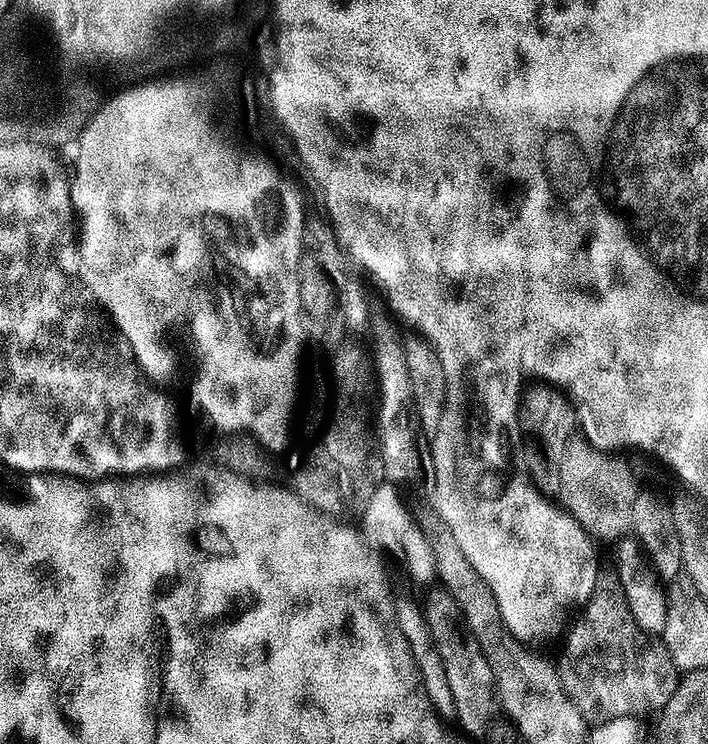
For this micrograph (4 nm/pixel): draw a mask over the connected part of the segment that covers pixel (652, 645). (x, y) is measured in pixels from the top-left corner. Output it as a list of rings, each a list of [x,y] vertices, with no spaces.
[[[610,590],[609,593],[599,597],[593,593],[588,599],[588,603],[583,605],[580,614],[581,616],[576,620],[576,625],[568,632],[568,641],[564,644],[564,653],[560,656],[560,664],[558,663],[560,685],[564,688],[564,692],[568,695],[570,702],[574,704],[576,709],[584,713],[585,717],[590,718],[593,725],[598,725],[610,722],[612,718],[621,718],[622,715],[636,716],[640,712],[638,711],[639,708],[653,708],[653,710],[664,708],[666,702],[670,702],[670,694],[674,694],[676,689],[678,670],[670,658],[668,647],[664,644],[663,639],[657,638],[651,632],[643,632],[638,626],[638,622],[634,622],[634,614],[630,614],[630,606],[626,602],[626,594],[624,592],[616,592],[616,596],[612,596],[612,591]]]

